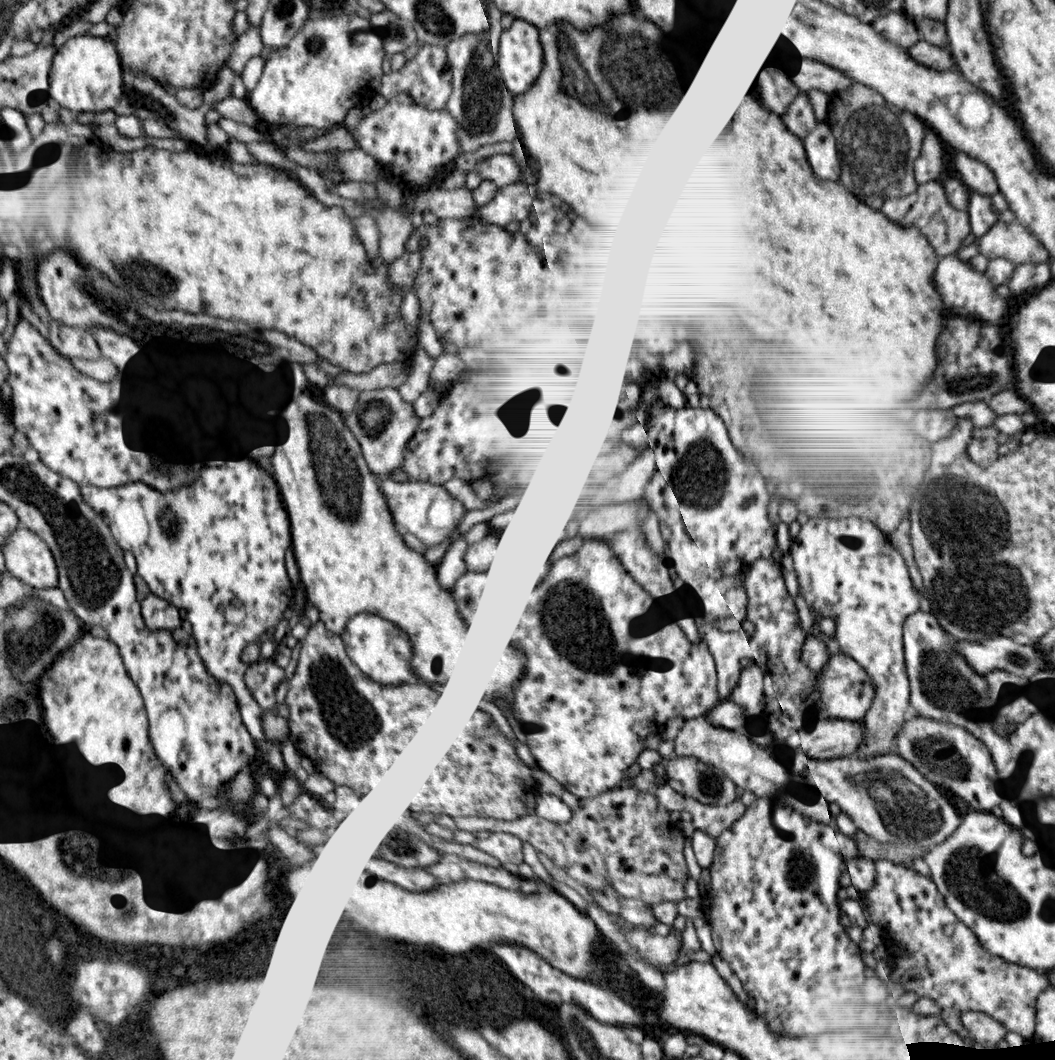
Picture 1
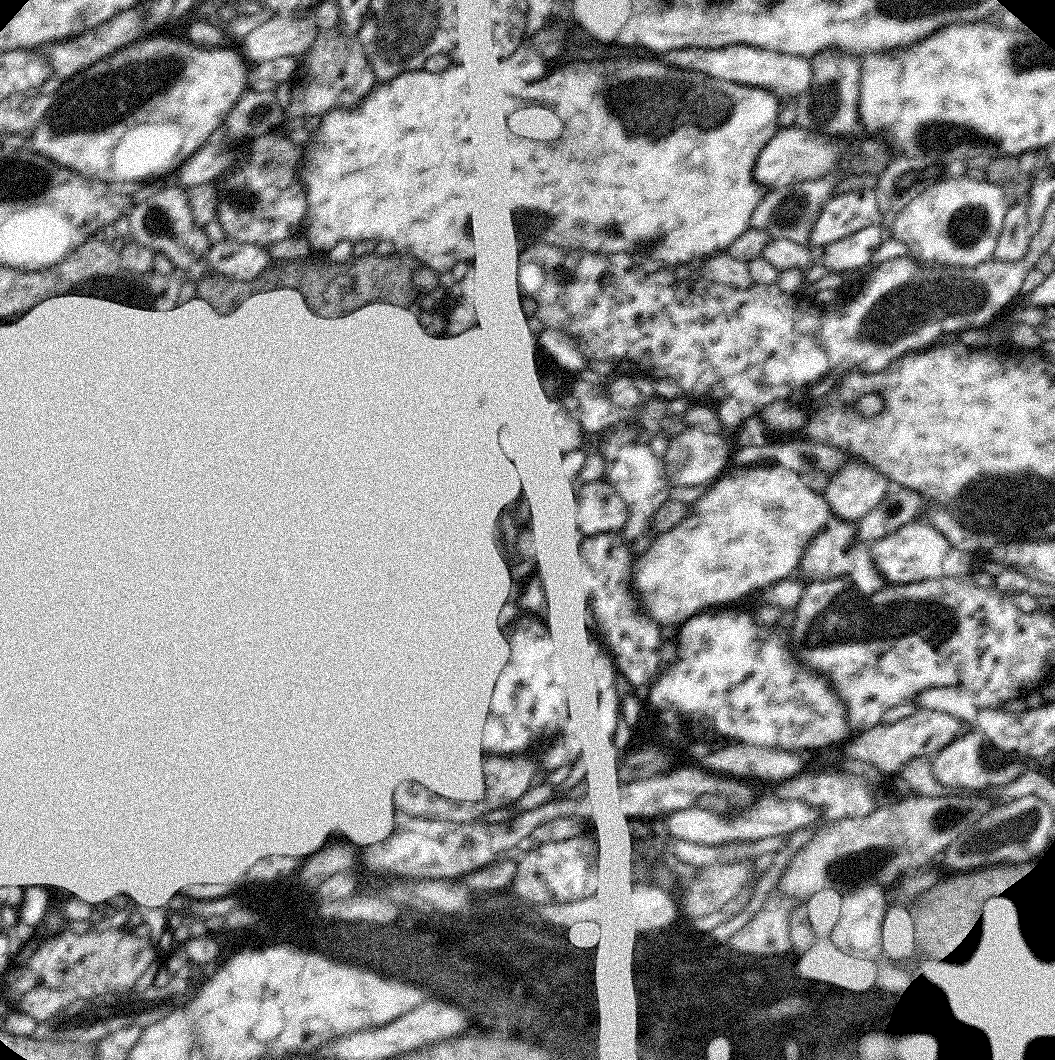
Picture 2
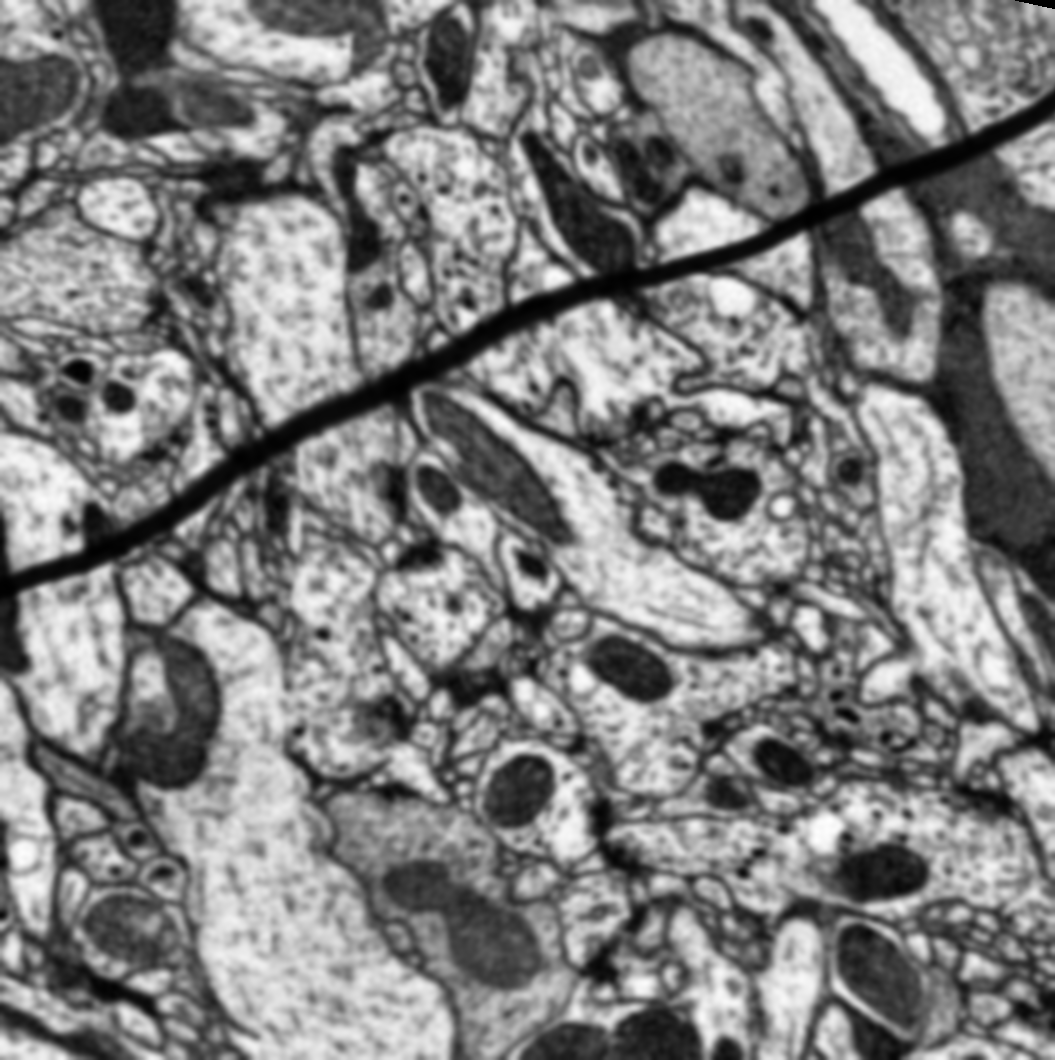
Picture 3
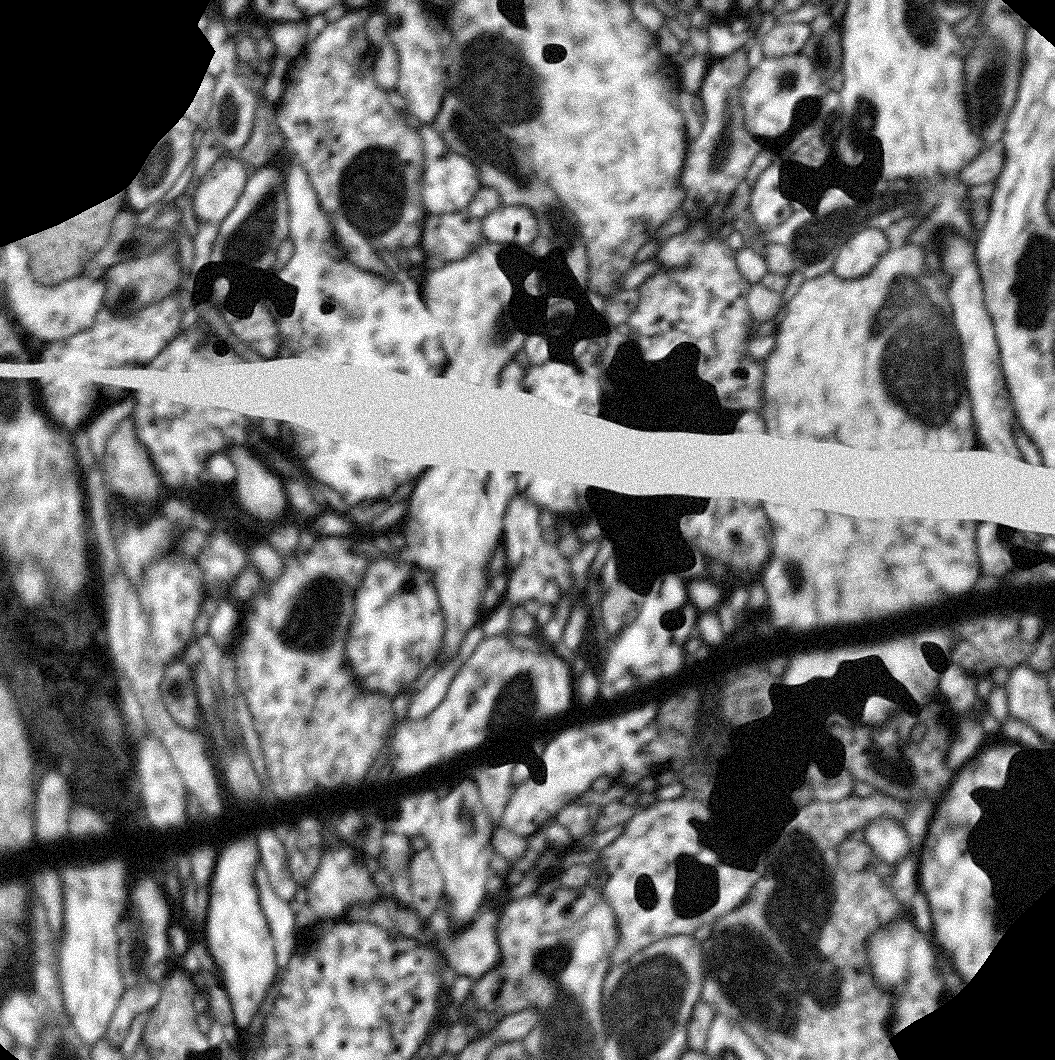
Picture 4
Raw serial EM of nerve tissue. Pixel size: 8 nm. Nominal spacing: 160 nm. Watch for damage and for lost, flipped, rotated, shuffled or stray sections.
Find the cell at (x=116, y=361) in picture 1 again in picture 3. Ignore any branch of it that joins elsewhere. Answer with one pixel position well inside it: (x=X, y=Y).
(x=415, y=277)

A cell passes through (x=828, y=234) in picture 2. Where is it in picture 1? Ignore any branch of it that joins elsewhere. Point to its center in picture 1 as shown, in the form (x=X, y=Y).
(x=428, y=78)

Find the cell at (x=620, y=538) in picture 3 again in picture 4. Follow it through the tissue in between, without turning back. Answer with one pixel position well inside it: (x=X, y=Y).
(x=476, y=309)

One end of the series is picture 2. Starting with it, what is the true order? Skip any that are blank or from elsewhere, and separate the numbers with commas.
2, 4, 1, 3

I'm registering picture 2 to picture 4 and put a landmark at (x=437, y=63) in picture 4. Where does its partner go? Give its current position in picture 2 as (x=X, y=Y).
(x=1030, y=539)

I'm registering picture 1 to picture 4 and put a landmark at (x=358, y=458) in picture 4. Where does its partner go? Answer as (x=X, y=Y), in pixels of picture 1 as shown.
(x=252, y=593)

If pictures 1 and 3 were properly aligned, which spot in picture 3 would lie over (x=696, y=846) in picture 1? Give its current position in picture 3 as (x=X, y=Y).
(x=862, y=755)

